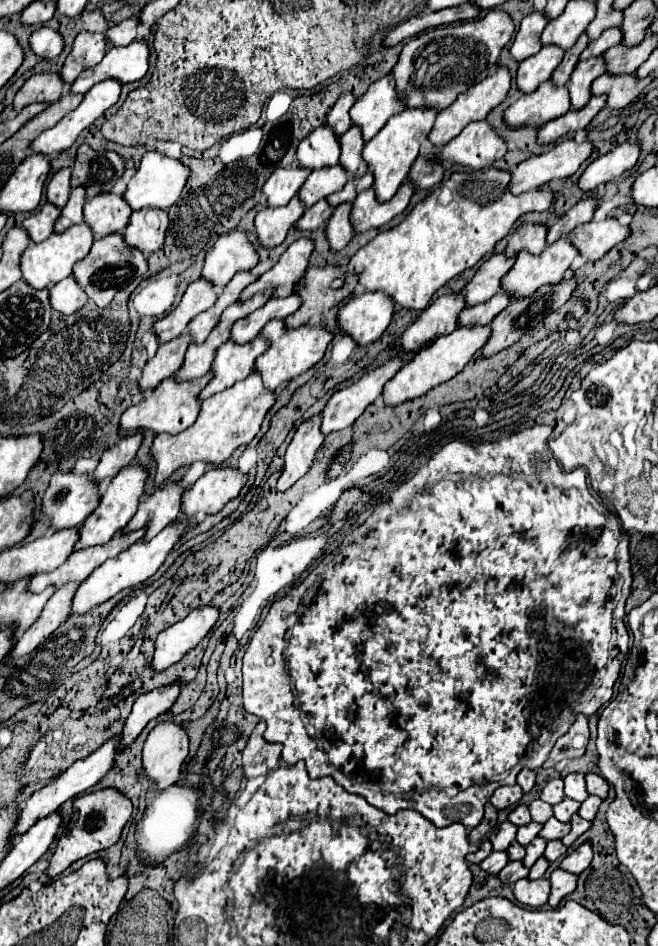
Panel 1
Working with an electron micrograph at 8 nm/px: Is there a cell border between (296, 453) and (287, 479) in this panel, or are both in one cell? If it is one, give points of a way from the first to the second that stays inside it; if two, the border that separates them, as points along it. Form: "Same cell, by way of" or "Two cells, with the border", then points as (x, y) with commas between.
Same cell, by way of (294, 469)

